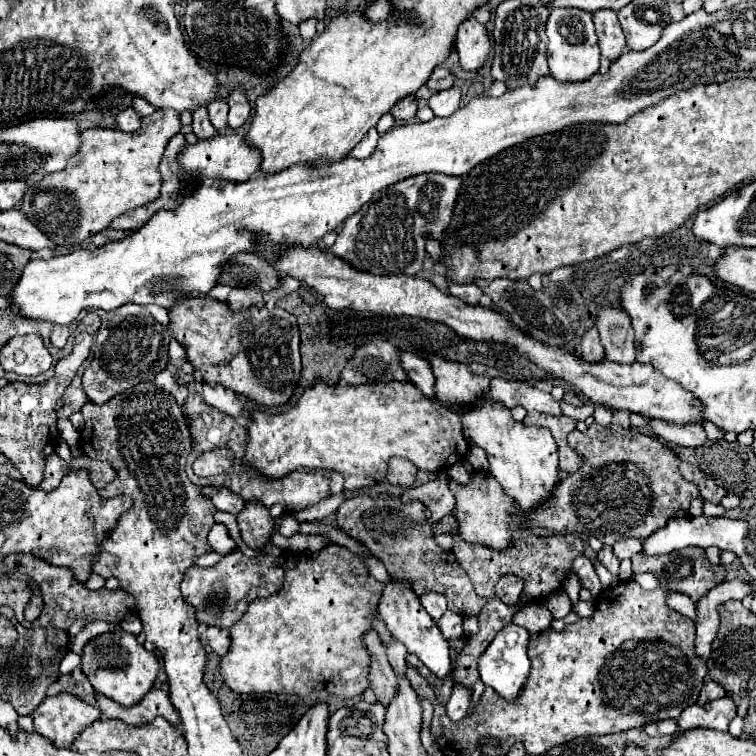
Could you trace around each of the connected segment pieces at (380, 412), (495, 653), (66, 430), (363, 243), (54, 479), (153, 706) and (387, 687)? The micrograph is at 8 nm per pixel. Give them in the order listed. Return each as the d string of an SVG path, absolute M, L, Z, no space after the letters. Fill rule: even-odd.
M390 381L390 383L374 383L374 385L346 385L346 383L340 383L340 385L326 385L326 383L316 383L312 387L308 387L302 397L296 401L296 405L290 407L290 411L284 411L284 413L276 413L276 415L270 415L270 413L262 413L262 411L252 411L252 419L250 423L246 425L248 429L248 437L246 437L246 453L244 453L244 467L252 467L256 469L262 477L266 479L282 479L284 475L292 473L292 471L336 471L336 473L342 473L344 477L344 487L346 491L366 491L366 489L372 489L376 485L380 485L382 481L386 481L386 471L388 471L388 461L390 457L404 457L408 461L412 461L418 469L422 471L438 471L442 469L448 469L450 465L454 465L456 461L464 459L466 453L468 453L468 441L462 433L462 423L460 423L460 417L458 415L452 415L452 411L440 411L440 407L436 403L432 403L428 397L424 397L420 393L420 389L416 389L412 383L400 383L400 381Z
M510 625L504 627L504 631L500 631L500 635L496 635L496 639L488 645L488 649L484 651L484 655L480 655L478 661L478 671L482 677L482 683L492 687L494 691L498 691L504 699L512 701L516 699L520 687L526 683L528 675L530 675L530 659L528 659L528 629L518 627L518 625Z
M58 419L57 429L58 431L61 431L61 437L70 447L76 446L78 444L80 433L77 429L74 428L69 419Z
M432 173L408 177L378 191L370 199L368 207L362 207L342 223L338 239L332 247L334 255L350 261L360 271L376 275L398 275L398 273L406 275L406 265L424 263L426 237L440 239L442 231L448 227L448 219L452 217L460 183L462 183L460 177ZM410 227L414 239L412 247L410 247Z
M52 453L52 455L48 457L48 465L46 465L44 481L40 483L40 489L52 491L52 489L62 481L64 475L66 475L66 473L64 473L64 461L62 461L56 453Z
M152 689L136 707L120 707L116 701L98 695L96 697L98 707L106 713L106 717L116 717L120 721L126 721L128 725L146 725L154 721L156 717L168 719L174 727L178 727L178 713L172 707L168 693L164 689Z
M368 631L364 635L364 643L368 647L372 647L372 655L370 655L370 673L368 673L368 681L372 691L376 693L378 701L388 705L388 699L392 699L394 691L396 691L396 673L388 663L386 657L386 647L382 645L380 637L376 631Z

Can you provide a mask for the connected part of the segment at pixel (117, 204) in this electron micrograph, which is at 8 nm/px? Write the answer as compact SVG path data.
M158 109L156 113L144 117L144 123L138 133L122 133L118 129L86 129L80 133L80 149L68 159L68 165L64 171L48 173L42 181L38 181L34 187L26 191L22 197L20 211L36 225L40 231L44 231L58 247L70 245L78 247L84 241L88 241L98 231L110 227L110 223L126 213L132 211L152 199L160 193L160 173L158 163L162 159L164 147L172 135L180 131L180 119L170 117L170 109Z

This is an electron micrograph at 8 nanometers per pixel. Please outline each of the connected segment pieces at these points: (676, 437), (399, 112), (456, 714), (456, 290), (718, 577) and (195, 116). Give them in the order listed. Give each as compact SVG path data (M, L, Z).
M652 421L648 425L658 437L662 437L668 443L684 445L684 447L698 447L706 441L704 429L700 425L672 425L664 421Z
M408 95L408 97L402 97L392 109L390 109L392 117L398 119L398 121L412 121L416 117L416 97L414 95Z
M456 683L454 689L452 689L452 695L450 695L448 703L446 703L446 713L448 713L448 717L450 717L452 721L460 721L460 719L466 715L470 703L472 703L472 689L468 689L468 687L462 685L462 683Z
M448 283L448 291L450 291L450 295L454 295L454 297L466 301L468 305L478 305L480 297L484 295L484 293L480 291L480 287L474 285L474 283L464 283L464 285Z
M684 547L684 549L668 553L668 555L636 553L632 557L632 567L634 567L634 573L646 573L646 571L654 573L664 589L682 593L682 595L690 597L694 603L698 603L708 593L708 589L716 587L718 583L724 583L728 577L728 569L708 563L708 559L704 557L704 549L700 549L700 547Z
M194 107L194 111L192 111L192 131L194 131L196 137L216 135L216 129L212 127L212 123L208 119L206 107Z

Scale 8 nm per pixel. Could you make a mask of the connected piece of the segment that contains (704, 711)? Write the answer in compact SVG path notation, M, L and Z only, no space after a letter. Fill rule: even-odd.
M716 699L706 705L690 705L686 707L680 717L678 725L682 729L694 729L694 727L704 727L704 729L718 729L718 731L728 731L728 723L736 717L736 705L732 699Z

